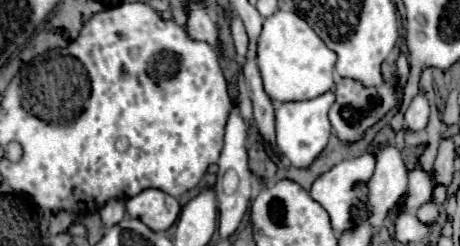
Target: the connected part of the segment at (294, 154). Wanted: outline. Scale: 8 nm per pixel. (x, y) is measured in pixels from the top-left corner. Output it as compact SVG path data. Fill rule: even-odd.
M326 91L326 93L318 95L316 99L288 101L276 109L276 145L278 145L280 153L294 167L308 167L326 147L330 131L332 131L330 121L328 121L328 111L334 101L336 101L336 95L332 91Z

